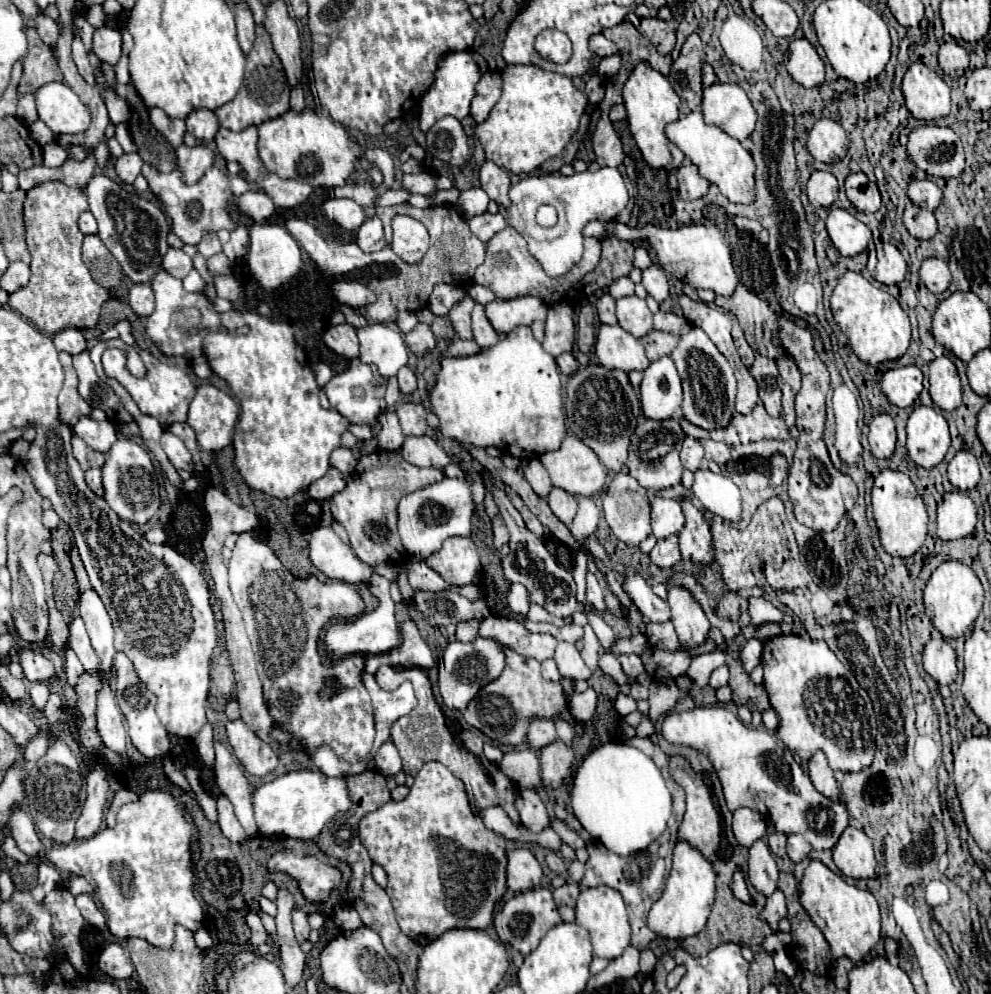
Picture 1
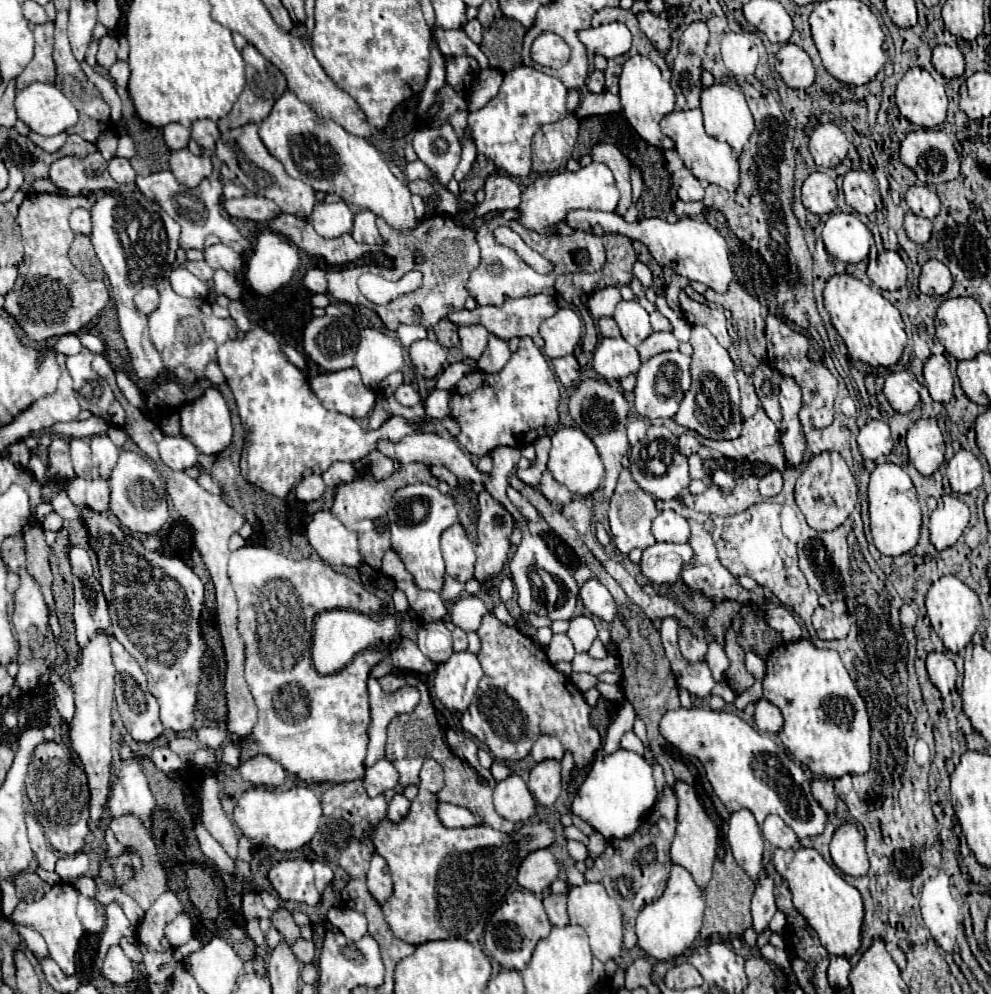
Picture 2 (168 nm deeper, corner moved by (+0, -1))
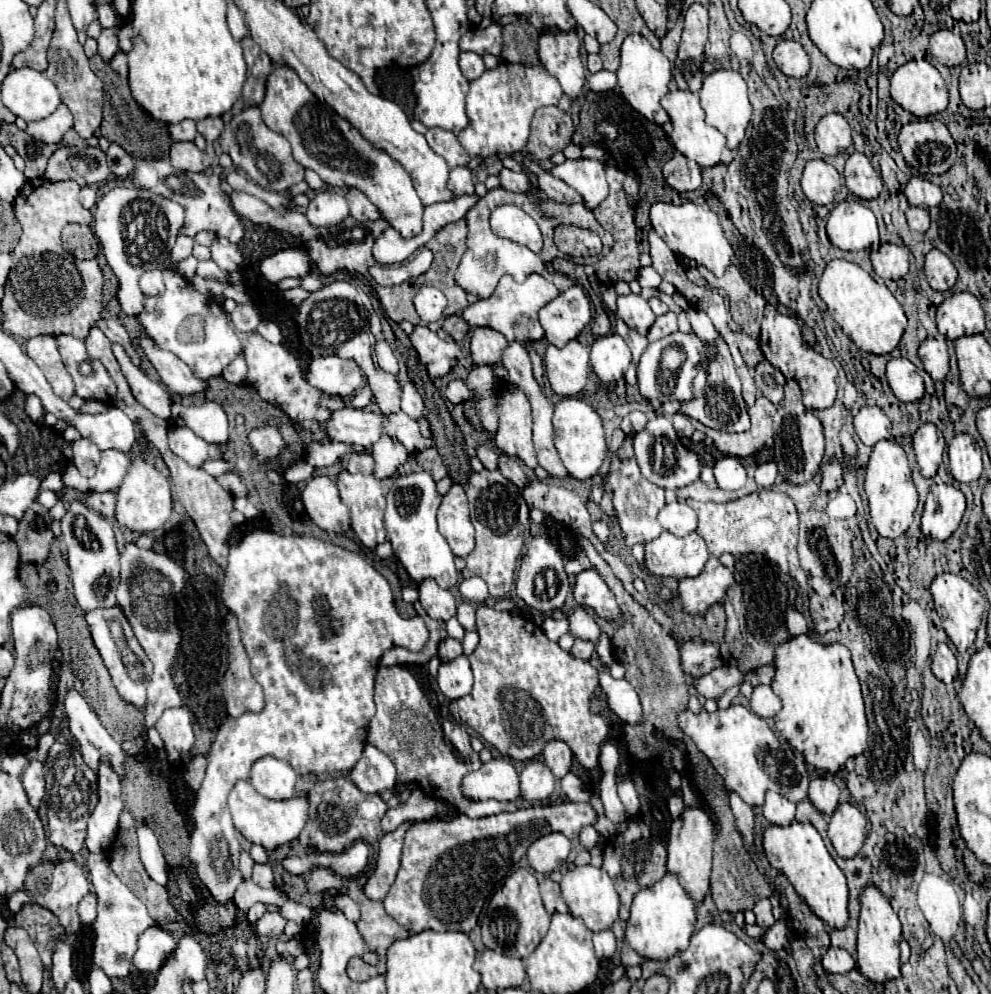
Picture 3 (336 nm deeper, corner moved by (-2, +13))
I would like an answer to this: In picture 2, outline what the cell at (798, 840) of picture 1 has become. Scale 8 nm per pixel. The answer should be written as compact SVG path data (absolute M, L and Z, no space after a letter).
M768 815L768 819L762 823L762 835L780 849L792 849L798 845L798 837L792 831L792 827L788 827L778 815Z

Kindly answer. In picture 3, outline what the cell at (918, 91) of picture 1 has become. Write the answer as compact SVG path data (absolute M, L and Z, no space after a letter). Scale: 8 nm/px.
M926 59L898 67L890 79L890 95L918 117L928 117L948 107L946 83L940 71Z

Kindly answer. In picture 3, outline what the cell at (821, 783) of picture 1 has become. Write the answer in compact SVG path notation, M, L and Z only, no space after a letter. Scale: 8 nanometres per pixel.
M816 777L810 781L810 791L808 791L808 799L826 815L834 813L838 807L838 797L840 797L840 789L838 785L830 779L830 777Z

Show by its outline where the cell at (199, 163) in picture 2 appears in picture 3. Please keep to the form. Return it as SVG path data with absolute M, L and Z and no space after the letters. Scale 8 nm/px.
M192 141L172 143L170 159L172 165L180 171L204 171L210 165L206 153L200 151Z

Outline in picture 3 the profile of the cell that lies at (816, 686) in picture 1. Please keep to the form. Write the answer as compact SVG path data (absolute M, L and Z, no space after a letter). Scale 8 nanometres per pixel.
M810 635L790 637L776 649L774 667L776 675L770 687L782 701L782 711L774 717L776 729L812 767L838 773L848 757L864 753L868 747L868 721L860 681L844 643L824 645Z

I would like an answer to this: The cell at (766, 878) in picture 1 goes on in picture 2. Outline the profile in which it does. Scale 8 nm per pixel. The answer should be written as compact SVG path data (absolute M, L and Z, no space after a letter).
M764 871L764 875L760 875L760 887L756 887L756 893L752 897L752 929L758 935L764 933L768 929L768 923L774 913L776 913L774 881Z

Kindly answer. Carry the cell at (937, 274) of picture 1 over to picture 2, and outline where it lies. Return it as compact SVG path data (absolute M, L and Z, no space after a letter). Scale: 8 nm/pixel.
M930 259L922 265L922 275L920 275L920 291L930 295L930 297L938 297L938 295L946 295L952 289L952 275L950 269L936 261Z

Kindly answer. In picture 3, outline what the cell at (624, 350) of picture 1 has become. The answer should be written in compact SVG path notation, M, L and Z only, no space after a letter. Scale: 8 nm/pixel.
M618 333L602 335L592 343L590 365L604 383L616 383L622 379L630 361L630 347L622 341L622 337L618 337Z

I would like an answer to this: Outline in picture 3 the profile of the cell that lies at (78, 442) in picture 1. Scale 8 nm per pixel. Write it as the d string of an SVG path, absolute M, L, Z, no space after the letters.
M84 437L72 443L74 449L74 465L80 471L80 475L84 477L94 477L96 473L96 465L100 459L100 451L92 441L86 441Z

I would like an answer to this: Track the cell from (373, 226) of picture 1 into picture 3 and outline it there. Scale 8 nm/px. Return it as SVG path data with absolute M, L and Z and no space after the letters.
M358 189L348 191L348 203L350 203L350 215L362 223L364 221L376 221L380 217L378 207L374 203L370 203L370 199Z

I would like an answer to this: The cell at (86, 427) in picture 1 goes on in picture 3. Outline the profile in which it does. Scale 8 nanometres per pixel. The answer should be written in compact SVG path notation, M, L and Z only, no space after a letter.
M106 449L100 455L98 471L88 481L72 481L66 473L64 479L68 487L74 487L78 491L116 491L122 483L122 477L126 475L130 465L130 457L126 453L118 453L118 449Z

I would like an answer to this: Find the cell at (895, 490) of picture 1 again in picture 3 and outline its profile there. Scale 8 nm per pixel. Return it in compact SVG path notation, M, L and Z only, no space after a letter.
M878 441L872 447L870 461L866 465L864 491L870 503L870 521L876 531L886 539L898 539L914 521L918 493L912 483L912 471L904 449L892 441Z

